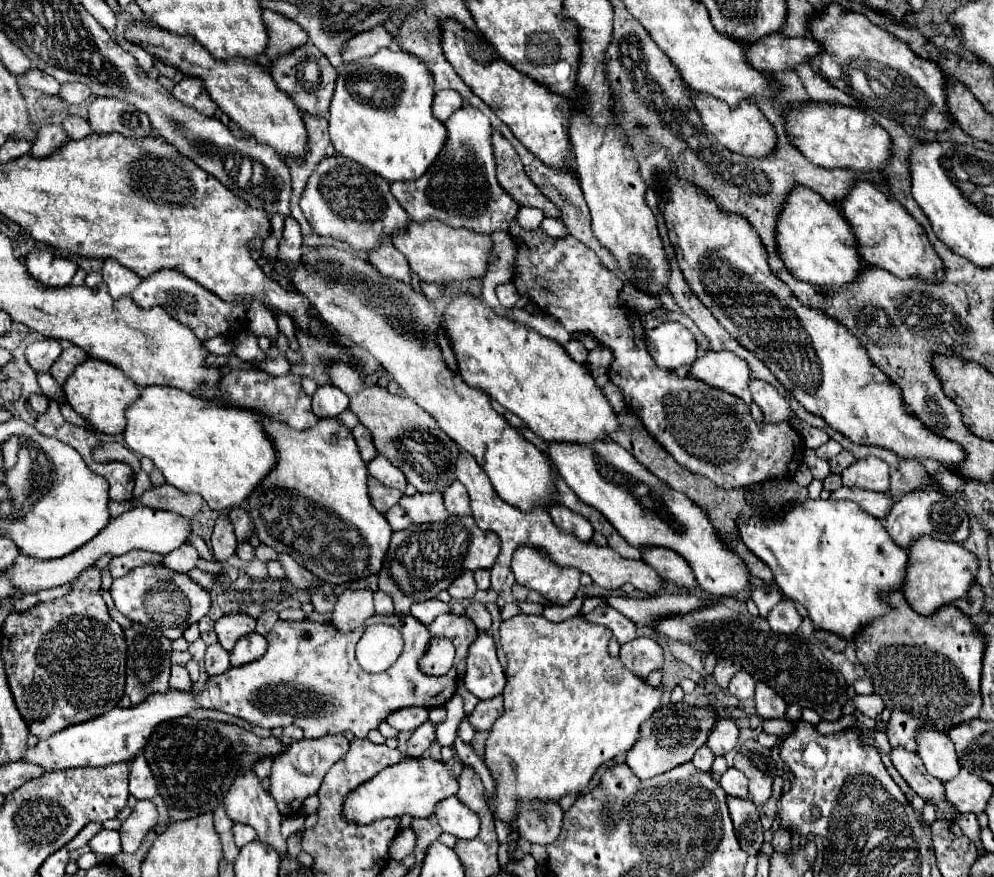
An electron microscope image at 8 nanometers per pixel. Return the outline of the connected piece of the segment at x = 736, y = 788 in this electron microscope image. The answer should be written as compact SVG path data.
M728 768L728 770L722 774L720 786L726 790L728 796L748 798L748 778L746 778L740 770L736 770L736 768Z

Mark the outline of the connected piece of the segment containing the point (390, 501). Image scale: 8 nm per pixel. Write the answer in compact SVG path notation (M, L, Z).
M368 476L368 494L370 494L370 500L372 500L374 508L378 512L386 512L394 504L398 504L402 492L400 490L392 490L388 486L380 486L380 482L376 482L376 478Z

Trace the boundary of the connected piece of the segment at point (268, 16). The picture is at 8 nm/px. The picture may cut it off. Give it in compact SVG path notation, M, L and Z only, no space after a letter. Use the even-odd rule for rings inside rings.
M264 8L262 18L268 30L268 46L266 56L270 60L278 58L280 54L286 54L298 46L304 46L308 40L308 34L290 18L284 18L284 14L278 14L274 10Z

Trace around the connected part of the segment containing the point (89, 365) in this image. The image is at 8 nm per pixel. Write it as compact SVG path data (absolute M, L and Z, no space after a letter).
M88 358L68 376L68 382L62 386L66 402L98 432L102 434L120 434L126 426L126 406L138 398L138 386L126 378L126 374L112 366L110 362L100 362L98 358Z

